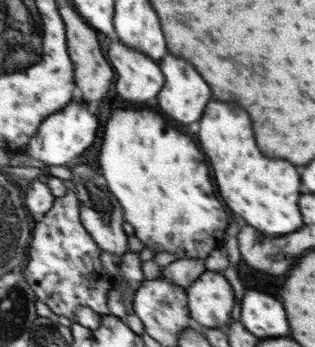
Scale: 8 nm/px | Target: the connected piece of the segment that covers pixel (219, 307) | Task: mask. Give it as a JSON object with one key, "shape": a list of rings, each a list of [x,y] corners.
{"shape":[[[217,271],[203,273],[189,288],[190,309],[202,328],[223,328],[235,306],[235,292]]]}

